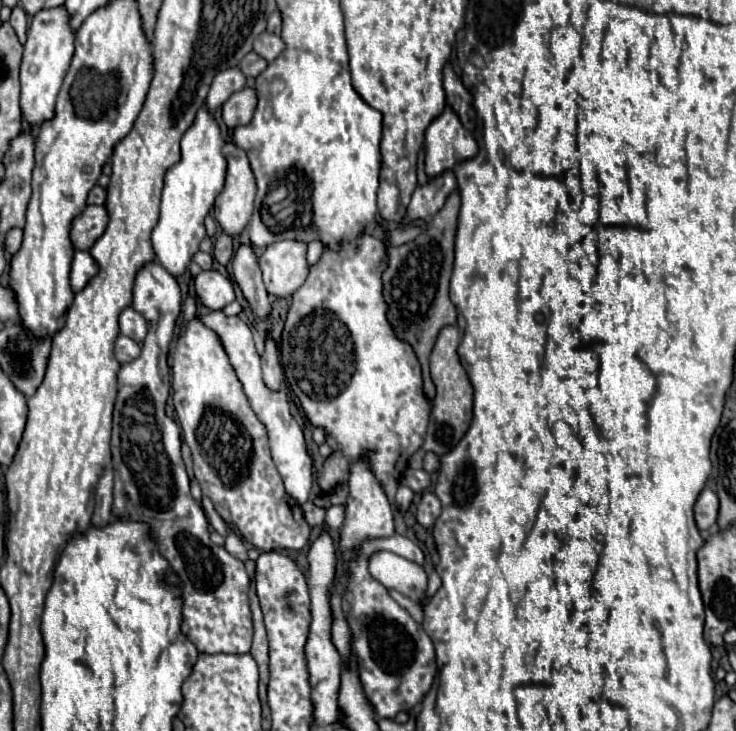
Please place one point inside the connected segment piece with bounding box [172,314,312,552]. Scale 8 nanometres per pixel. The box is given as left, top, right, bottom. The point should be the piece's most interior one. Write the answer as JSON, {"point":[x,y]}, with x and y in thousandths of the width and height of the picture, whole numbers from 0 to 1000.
{"point":[315,631]}

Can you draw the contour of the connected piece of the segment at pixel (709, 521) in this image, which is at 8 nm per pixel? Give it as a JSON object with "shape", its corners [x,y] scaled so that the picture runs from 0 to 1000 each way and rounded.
{"shape":[[[957,668],[946,684],[946,692],[943,692],[943,709],[946,709],[951,728],[959,728],[973,720],[976,695],[978,695],[978,689],[976,689],[973,673],[967,673],[965,668]]]}

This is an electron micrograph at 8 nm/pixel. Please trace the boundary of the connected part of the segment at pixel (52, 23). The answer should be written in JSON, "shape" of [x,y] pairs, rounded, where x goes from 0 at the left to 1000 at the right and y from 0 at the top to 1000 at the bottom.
{"shape":[[[87,8],[57,11],[46,19],[38,38],[38,55],[33,60],[33,79],[27,93],[27,148],[38,170],[54,172],[60,164],[73,159],[73,140],[95,82],[101,77],[101,38],[95,36],[95,22]]]}

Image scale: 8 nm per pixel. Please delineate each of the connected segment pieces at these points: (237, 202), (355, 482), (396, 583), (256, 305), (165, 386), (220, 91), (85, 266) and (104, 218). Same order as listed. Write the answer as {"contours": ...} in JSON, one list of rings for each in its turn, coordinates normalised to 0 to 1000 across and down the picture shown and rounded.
{"contours":[[[[307,192],[302,208],[310,219],[310,235],[304,260],[296,265],[291,279],[291,298],[307,320],[323,323],[342,295],[348,246],[329,202],[323,202],[315,192]]],[[[495,618],[489,629],[478,632],[473,646],[473,665],[476,665],[476,679],[470,684],[470,714],[465,720],[465,733],[462,733],[462,750],[467,766],[478,763],[478,750],[486,747],[492,739],[535,731],[535,698],[527,687],[522,665],[503,640],[500,618]]],[[[514,754],[501,763],[501,782],[526,806],[568,821],[580,806],[582,788],[573,774],[527,754]]],[[[334,334],[323,337],[323,342],[318,345],[318,353],[315,353],[315,372],[318,372],[318,380],[321,380],[329,402],[340,413],[340,421],[356,435],[364,432],[367,430],[367,405],[356,386],[356,369],[353,369],[351,350],[342,337],[334,337]]],[[[209,356],[198,358],[182,383],[182,410],[179,421],[190,427],[201,440],[201,457],[193,468],[193,484],[166,498],[160,506],[160,544],[155,553],[155,577],[152,577],[152,635],[155,635],[155,706],[182,709],[190,714],[204,714],[207,731],[217,744],[220,761],[231,769],[234,785],[231,796],[247,796],[247,865],[255,876],[277,895],[334,895],[342,881],[342,840],[337,826],[340,791],[334,785],[332,769],[307,755],[302,747],[293,747],[285,739],[283,711],[274,692],[258,679],[258,657],[247,629],[247,602],[242,580],[226,569],[223,555],[231,536],[228,514],[228,473],[236,460],[239,438],[245,430],[247,402],[242,386]]],[[[313,93],[304,98],[296,98],[291,104],[291,112],[285,118],[283,134],[280,134],[280,148],[285,156],[293,156],[293,150],[302,148],[302,142],[323,123],[334,118],[334,107],[326,98],[326,93]]],[[[103,343],[101,358],[98,358],[98,372],[95,372],[98,397],[109,399],[130,375],[133,375],[133,361],[121,343],[114,343],[114,346]]],[[[117,282],[114,290],[98,306],[98,334],[103,342],[122,342],[125,334],[141,320],[147,309],[147,287],[144,282]]]]}

